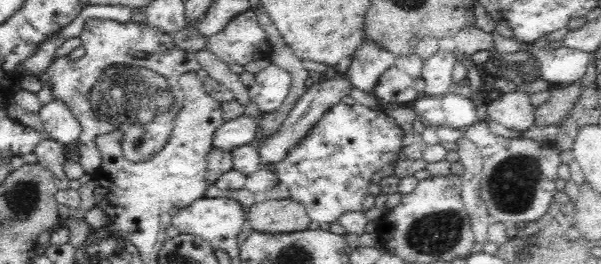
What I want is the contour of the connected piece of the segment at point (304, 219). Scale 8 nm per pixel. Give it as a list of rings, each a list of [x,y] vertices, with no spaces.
[[[291,197],[256,202],[247,208],[246,214],[246,226],[263,233],[309,230],[312,221],[303,205]]]

